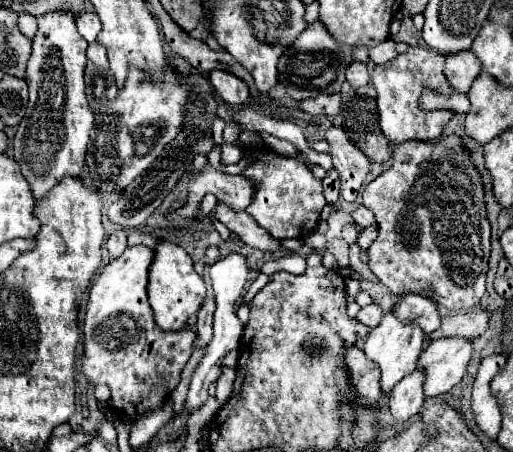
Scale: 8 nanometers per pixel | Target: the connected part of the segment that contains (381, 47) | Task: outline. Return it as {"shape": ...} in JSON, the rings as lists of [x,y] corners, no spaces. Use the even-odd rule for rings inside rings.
{"shape":[[[386,40],[384,44],[378,44],[376,48],[370,48],[370,60],[374,64],[384,64],[392,58],[396,58],[396,50],[390,48],[390,40]]]}

